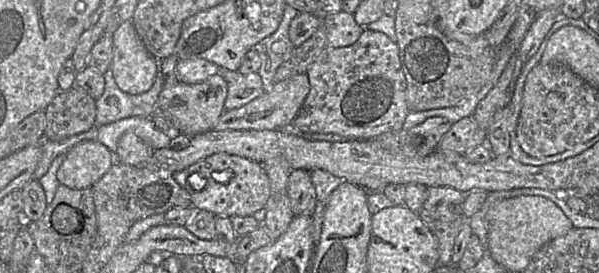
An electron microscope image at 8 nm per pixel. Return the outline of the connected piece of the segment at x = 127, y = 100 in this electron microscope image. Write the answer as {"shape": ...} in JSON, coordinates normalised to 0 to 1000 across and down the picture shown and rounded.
{"shape":[[[259,212],[259,227],[262,271],[254,319],[247,333],[229,348],[205,337],[195,315],[185,249],[172,267],[175,289],[174,337],[159,366],[160,462],[182,454],[217,425],[250,432],[257,396],[262,392],[265,344],[274,315],[270,216]]]}

